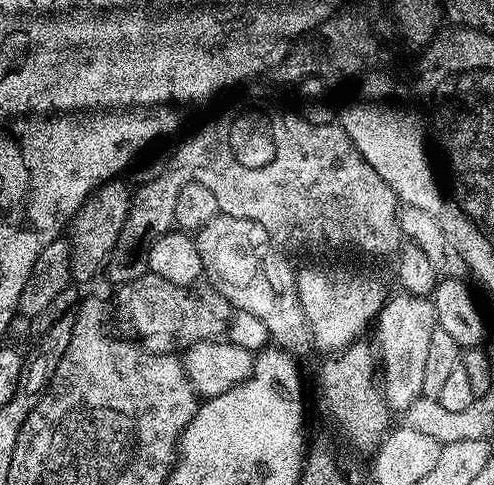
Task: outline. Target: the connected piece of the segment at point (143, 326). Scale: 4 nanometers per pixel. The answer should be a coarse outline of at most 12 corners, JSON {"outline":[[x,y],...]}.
{"outline":[[148,273],[115,295],[114,330],[156,355],[226,336],[209,285]]}

